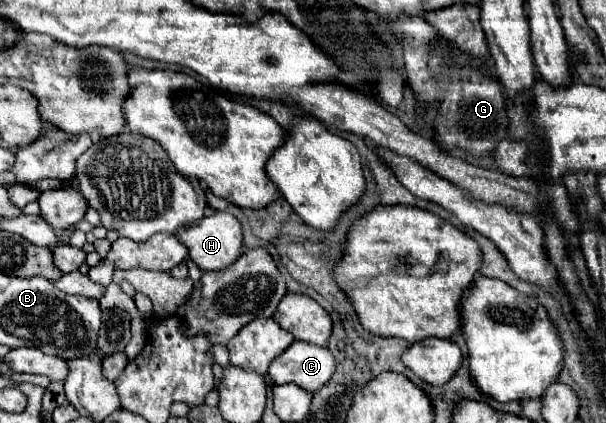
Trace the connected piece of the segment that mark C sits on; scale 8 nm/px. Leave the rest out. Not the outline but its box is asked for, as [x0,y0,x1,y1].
[268,342,336,390]

